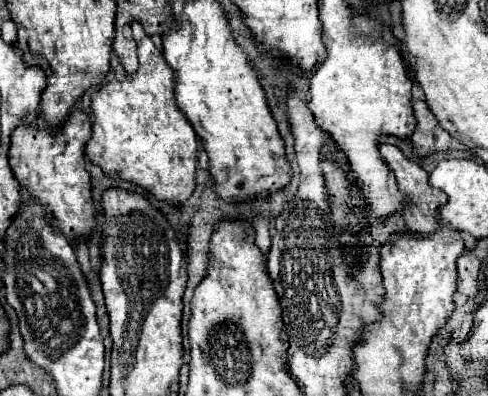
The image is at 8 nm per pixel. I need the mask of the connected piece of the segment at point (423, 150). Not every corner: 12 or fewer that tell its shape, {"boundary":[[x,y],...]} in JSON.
{"boundary":[[413,101],[417,159],[437,151],[467,149],[451,137],[425,101]]}

